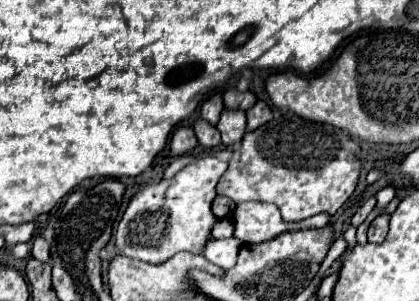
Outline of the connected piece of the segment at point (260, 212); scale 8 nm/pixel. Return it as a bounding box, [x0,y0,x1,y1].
[231,201,331,243]

